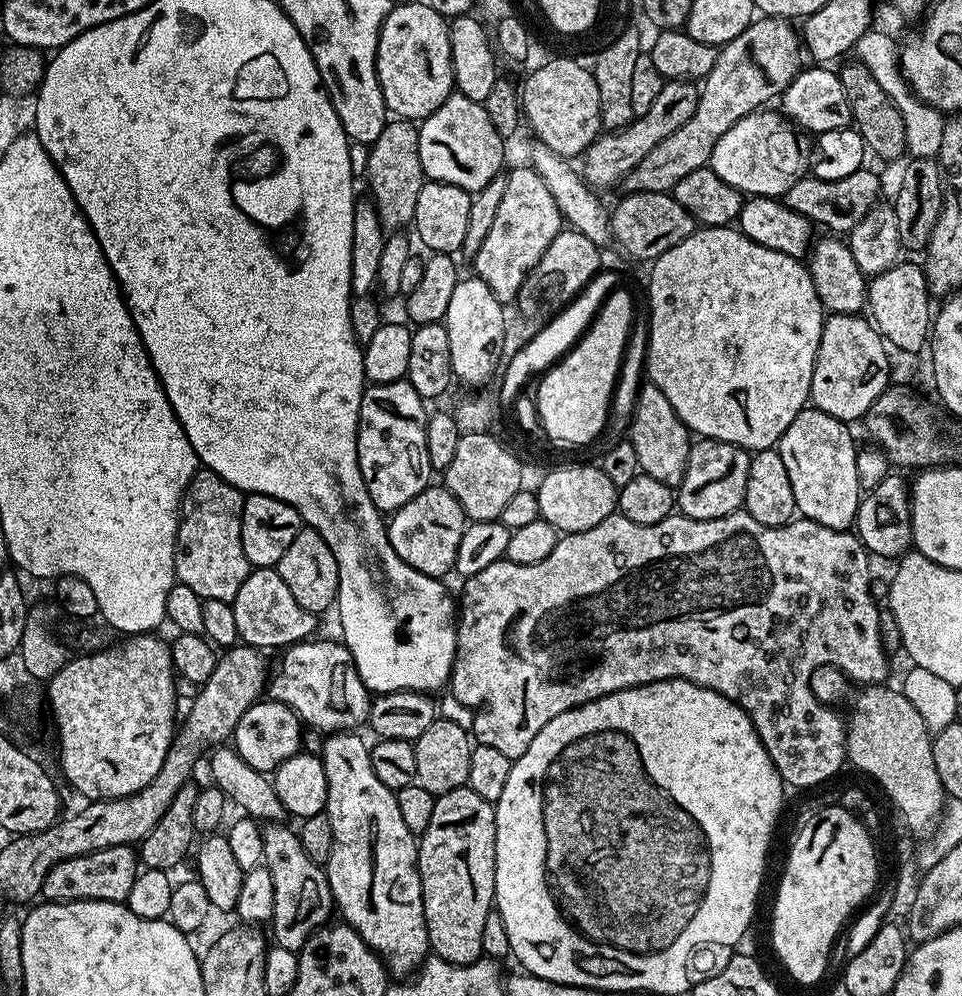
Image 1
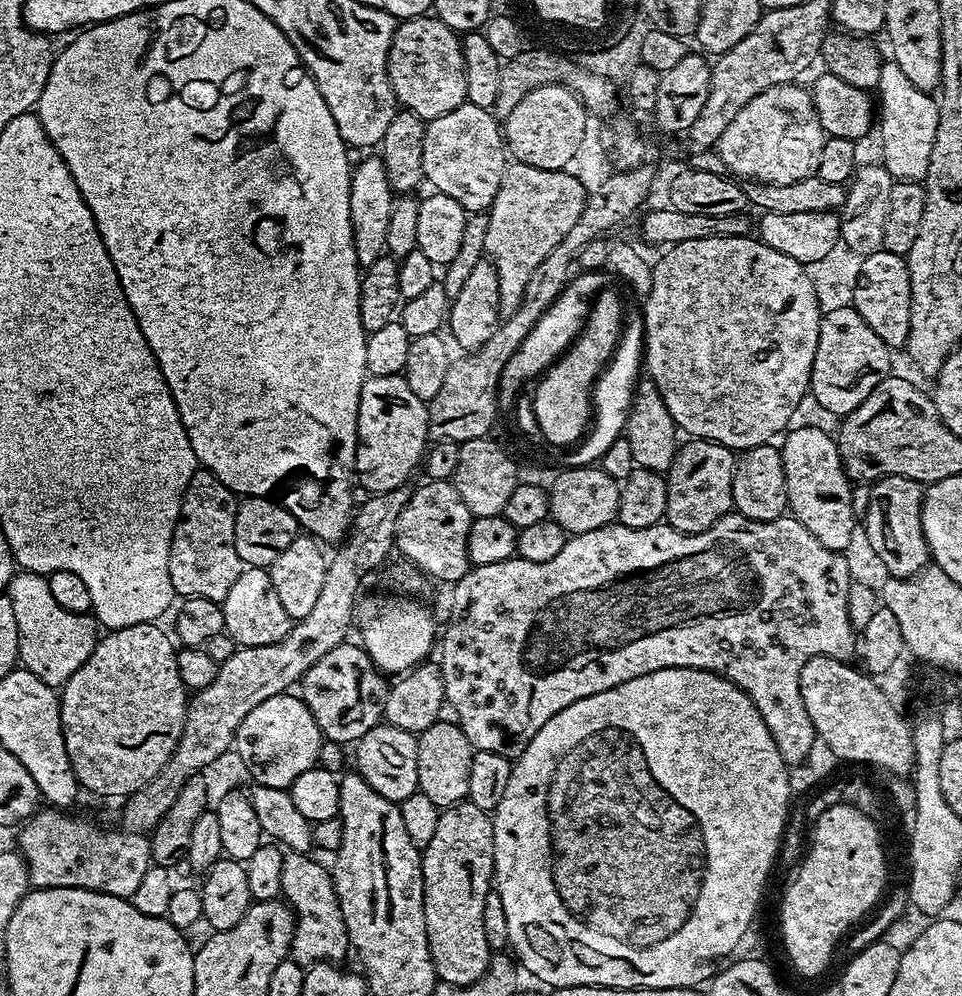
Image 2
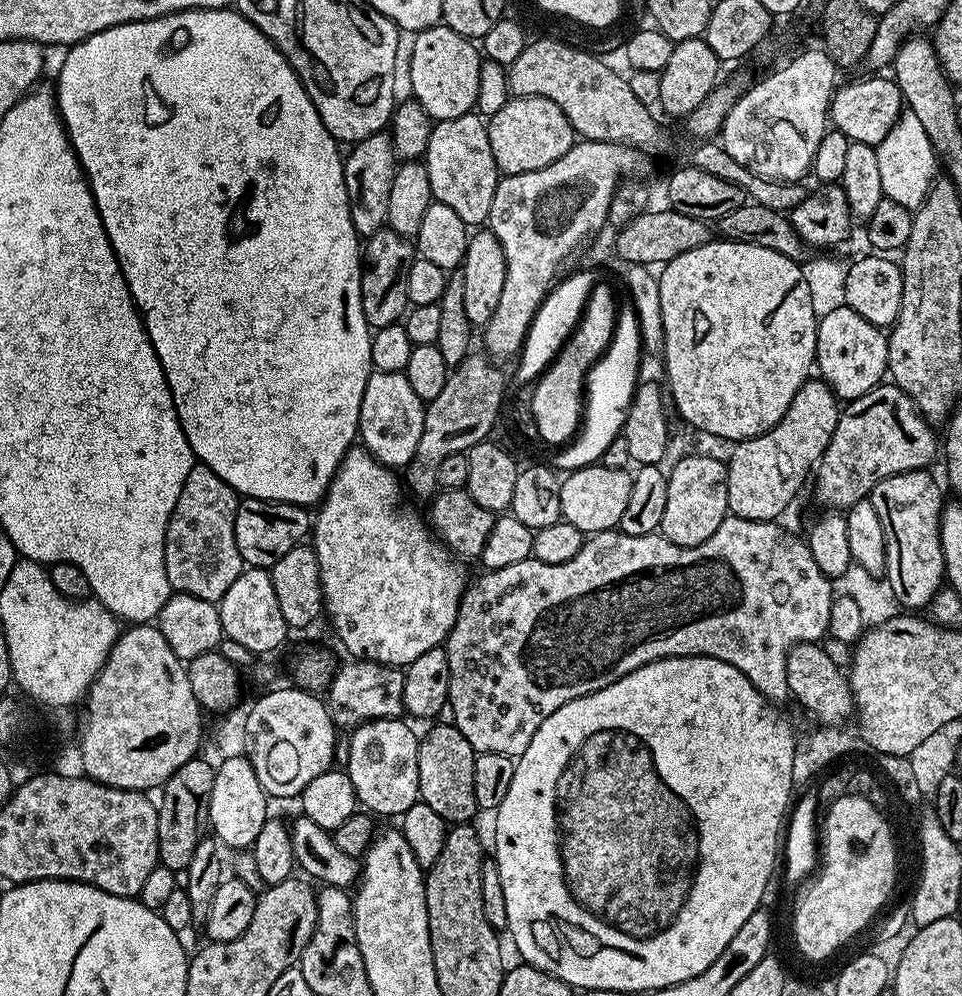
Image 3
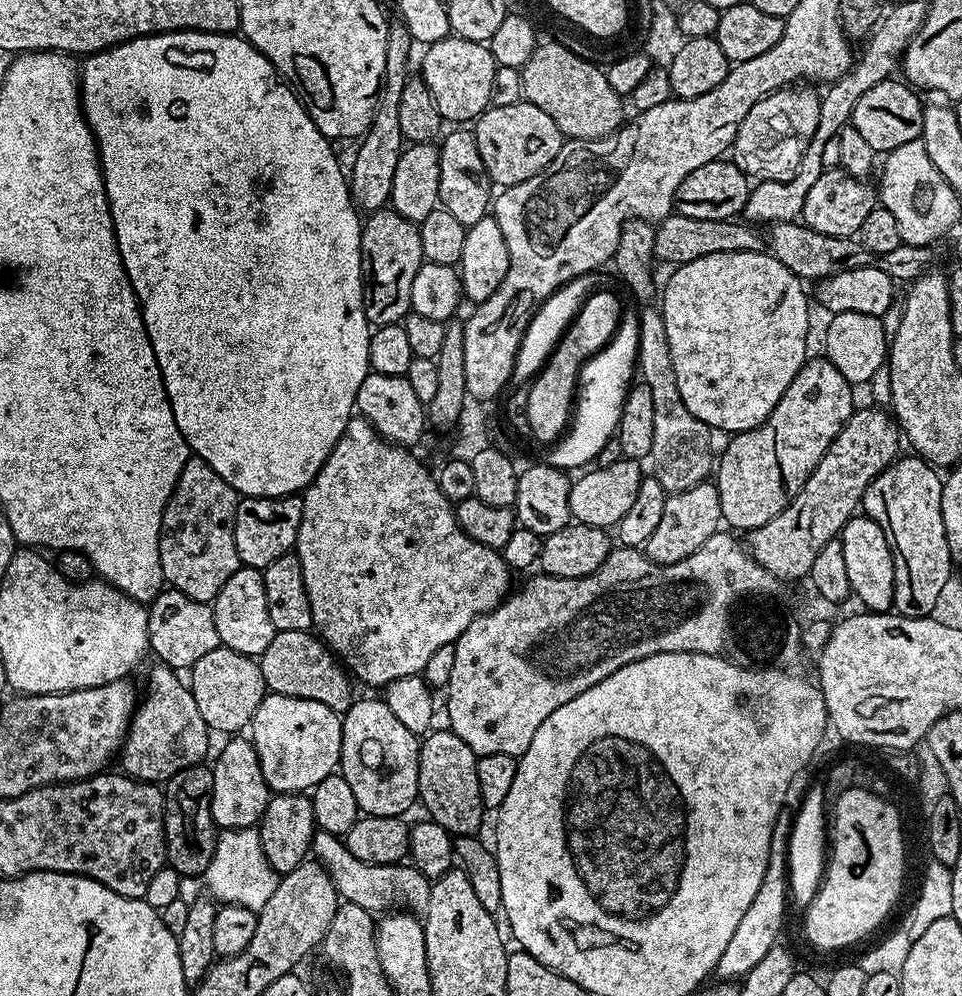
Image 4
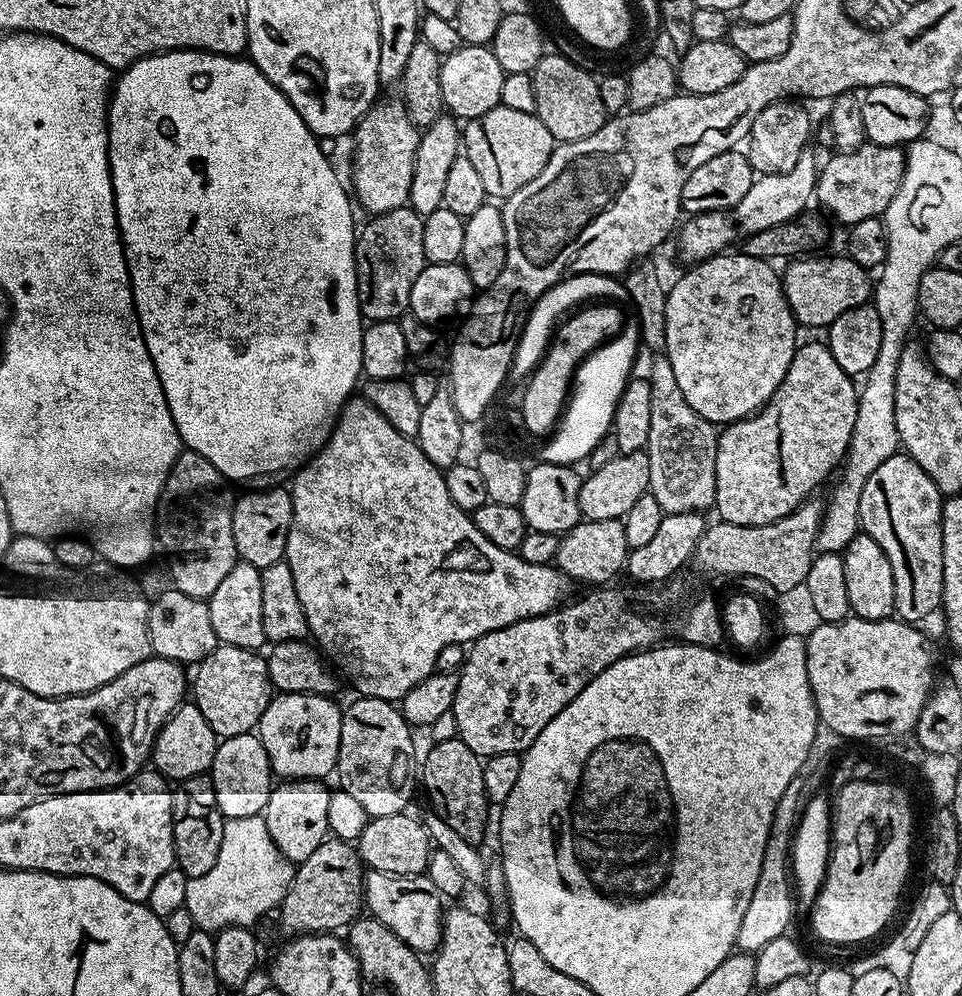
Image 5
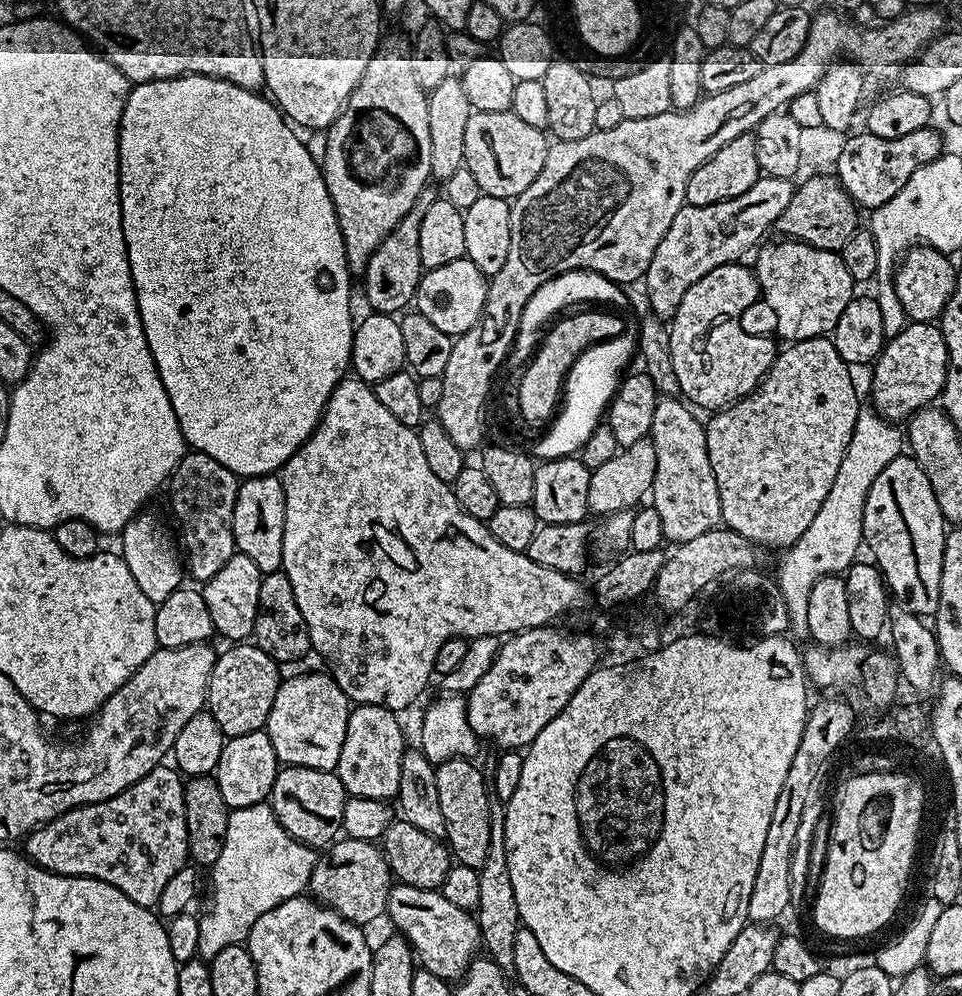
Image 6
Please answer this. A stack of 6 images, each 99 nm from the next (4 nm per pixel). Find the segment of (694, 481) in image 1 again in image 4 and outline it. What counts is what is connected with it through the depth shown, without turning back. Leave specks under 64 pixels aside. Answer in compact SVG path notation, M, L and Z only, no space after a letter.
M705 482L688 490L666 495L666 506L662 506L662 522L658 522L654 534L650 534L642 548L648 557L659 564L682 562L682 558L690 558L694 550L702 547L721 528L718 490L715 483Z

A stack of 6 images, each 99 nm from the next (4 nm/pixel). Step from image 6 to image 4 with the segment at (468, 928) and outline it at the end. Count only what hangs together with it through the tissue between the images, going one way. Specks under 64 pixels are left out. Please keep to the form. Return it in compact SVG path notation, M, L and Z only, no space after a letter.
M319 830L312 835L311 855L316 863L330 874L341 901L354 906L362 906L362 910L373 914L384 914L389 910L403 908L420 914L428 907L432 884L417 868L405 866L403 863L371 864L362 862L358 858L354 858L354 854L350 854L347 843L341 837Z

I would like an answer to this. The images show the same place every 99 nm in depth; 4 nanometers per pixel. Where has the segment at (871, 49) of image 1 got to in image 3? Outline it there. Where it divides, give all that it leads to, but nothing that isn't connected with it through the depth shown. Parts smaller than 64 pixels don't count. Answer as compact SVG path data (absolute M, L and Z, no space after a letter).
M910 110L901 112L890 134L886 134L886 138L882 138L882 142L875 145L875 149L878 154L878 175L882 178L885 197L910 210L919 208L937 179L938 157L932 149L926 130L922 128L922 122L918 122L918 114Z

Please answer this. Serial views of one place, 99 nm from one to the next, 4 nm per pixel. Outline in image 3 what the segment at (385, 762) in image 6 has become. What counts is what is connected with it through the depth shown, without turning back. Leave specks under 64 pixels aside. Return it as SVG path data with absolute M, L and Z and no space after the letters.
M400 718L368 720L351 729L346 771L356 791L357 801L369 813L399 818L420 800L418 750L420 740Z

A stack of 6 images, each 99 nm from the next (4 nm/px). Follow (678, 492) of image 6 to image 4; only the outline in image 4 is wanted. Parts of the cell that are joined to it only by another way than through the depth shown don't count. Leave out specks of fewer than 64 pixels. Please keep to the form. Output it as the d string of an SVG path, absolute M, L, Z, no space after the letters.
M648 306L644 313L639 313L639 349L638 349L638 368L639 371L644 371L644 380L648 383L648 396L652 399L652 404L650 403L650 411L652 414L652 425L654 426L654 442L650 446L650 454L646 457L646 468L648 464L647 471L654 477L658 482L662 482L665 493L671 494L674 492L681 492L682 490L688 490L694 486L705 483L713 475L714 472L714 452L712 456L712 440L708 435L710 435L710 429L708 425L703 424L699 416L695 412L686 410L684 405L684 399L682 394L678 390L678 382L676 381L676 375L674 374L674 366L672 365L672 355L670 354L670 346L668 345L668 339L666 338L666 326L664 325L664 317L662 315L661 309L659 307L650 308L654 306Z

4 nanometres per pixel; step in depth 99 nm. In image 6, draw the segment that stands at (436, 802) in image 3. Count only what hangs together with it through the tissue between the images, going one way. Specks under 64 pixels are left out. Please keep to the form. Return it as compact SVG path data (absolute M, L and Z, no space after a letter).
M471 759L442 761L435 765L438 803L446 822L446 843L456 864L465 864L479 870L486 862L490 847L490 818L488 804L490 788L486 776L475 768Z

